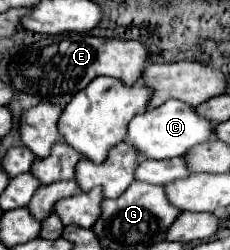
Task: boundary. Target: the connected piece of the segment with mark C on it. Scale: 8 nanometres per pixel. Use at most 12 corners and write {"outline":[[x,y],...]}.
{"outline":[[170,99],[126,127],[142,159],[182,157],[210,121]]}

